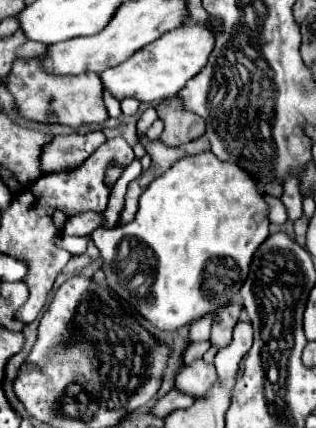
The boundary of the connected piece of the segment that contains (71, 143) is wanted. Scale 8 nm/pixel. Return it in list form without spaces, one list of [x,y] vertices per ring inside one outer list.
[[[101,131],[55,137],[55,141],[41,153],[41,171],[63,171],[79,167],[103,141],[105,135]]]

